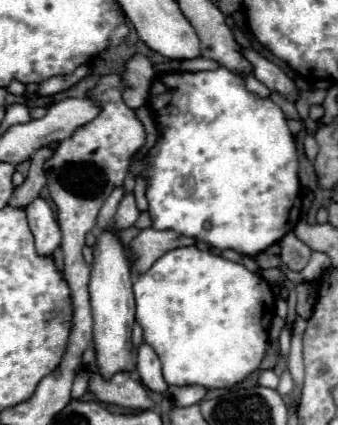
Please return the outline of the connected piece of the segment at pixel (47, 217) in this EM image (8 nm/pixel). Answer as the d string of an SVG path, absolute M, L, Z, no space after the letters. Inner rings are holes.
M36 197L26 207L26 215L30 231L36 239L36 251L44 257L52 257L54 251L60 247L60 227L54 211L42 197Z

